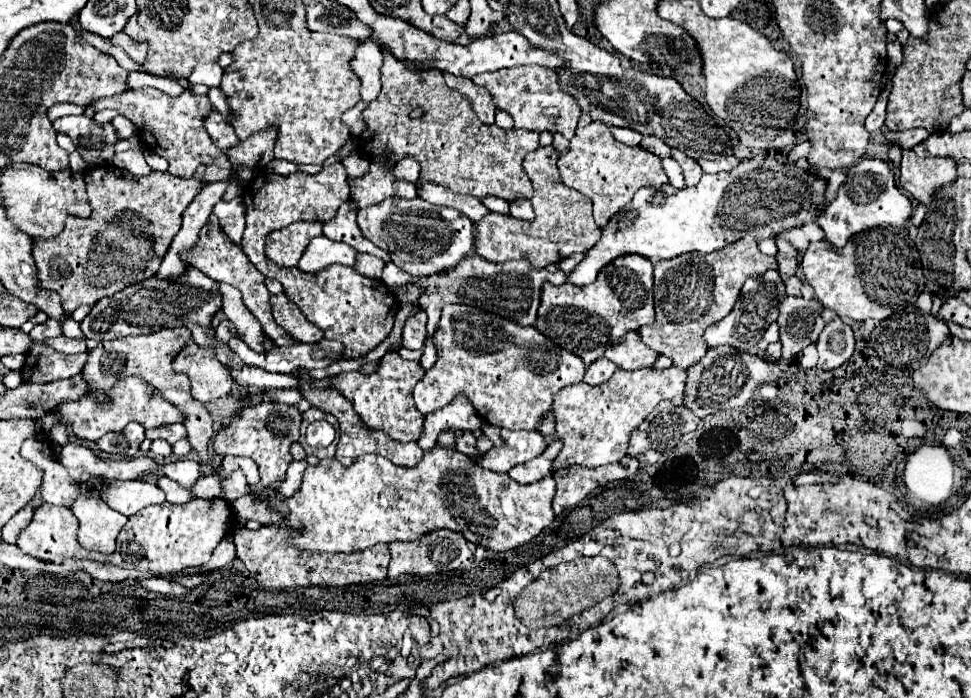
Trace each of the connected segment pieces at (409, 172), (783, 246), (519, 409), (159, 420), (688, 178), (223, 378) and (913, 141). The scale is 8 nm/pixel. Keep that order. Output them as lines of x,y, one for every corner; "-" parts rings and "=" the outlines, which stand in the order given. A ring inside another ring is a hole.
411,157
399,161
393,169
391,169
393,177
395,179
403,179
403,181
409,181
409,183
417,183
419,179
419,163
=
777,239
777,247
779,247
779,251
777,251
775,257
777,257
777,263
779,263
779,273
783,277
795,275
795,271
799,267
799,251
783,239
=
453,303
449,307
443,307
439,327
431,341
437,349
437,363
413,389
415,405
423,415
447,407
457,395
465,395
487,423
505,429
533,431
551,411
553,395
565,385
581,383
585,375
585,363
581,357
559,349
535,327
519,327
509,319
501,319
499,315
497,319
485,319
485,313
471,305
=
133,375
127,377
123,381
119,381
107,395
105,393
95,393
95,395
83,395
79,401
69,401
69,403
61,403
59,407
55,407
51,413
47,413
45,417
41,417
37,421
37,433
49,433
49,429
55,425
57,417
55,413
61,415
63,423
71,423
71,431
73,435
81,437
81,439
89,439
89,441
97,441
99,437
103,437
107,431
121,431
129,421
137,421
143,427
159,427
159,425
171,425
171,423
181,423
183,417
179,415
179,411
167,403
151,385
147,385
141,377
-
105,397
111,399
109,405
99,405
99,401
103,401
=
671,149
671,157
681,165
681,169
683,169
683,177
685,177
685,185
687,185
687,187
697,185
701,173
703,173
701,167
699,167
699,163
697,163
695,159
687,157
687,155
685,155
683,151
679,151
679,149
=
193,341
175,357
173,369
177,373
187,373
191,379
191,395
201,401
213,401
227,395
233,387
229,371
217,361
211,349
197,347
=
913,128
901,132
890,131
887,133
887,139
898,144
903,150
909,150
923,142
930,135
931,133
923,128

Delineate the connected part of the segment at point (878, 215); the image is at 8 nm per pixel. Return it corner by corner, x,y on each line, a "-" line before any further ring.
865,157
853,167
849,167
845,175
847,177
839,187
835,201
817,219
829,243
833,243
835,247
843,247
851,235
881,225
893,225
897,229
905,229
905,223
913,215
913,205
911,199
899,191
895,183
893,165
889,161

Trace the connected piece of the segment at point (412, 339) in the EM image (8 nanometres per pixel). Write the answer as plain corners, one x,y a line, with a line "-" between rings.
419,309
415,315
407,317
403,329
403,347
407,349
423,349
427,339
427,315

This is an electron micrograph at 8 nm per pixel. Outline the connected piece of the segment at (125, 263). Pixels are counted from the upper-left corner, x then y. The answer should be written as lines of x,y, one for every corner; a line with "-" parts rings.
115,165
93,167
83,173
87,183
87,195
91,203
91,217
67,217
65,229
53,239
33,237
33,257
39,271
39,281
43,289
53,289
61,295
61,303
67,315
71,315
79,305
95,305
95,301
103,297
111,297
127,285
135,285
153,277
175,237
181,229
183,211
195,199
195,195
203,187
205,171
199,167
197,175
191,179
179,179
169,171
151,171
145,177
137,177
127,169
119,169

